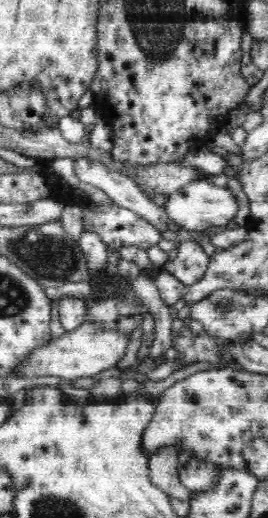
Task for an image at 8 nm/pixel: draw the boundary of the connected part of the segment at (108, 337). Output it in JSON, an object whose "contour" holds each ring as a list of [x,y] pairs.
{"contour":[[[87,323],[71,332],[65,332],[56,339],[48,342],[48,351],[40,351],[36,359],[32,359],[32,367],[28,371],[22,371],[22,365],[18,365],[18,377],[61,377],[68,380],[79,377],[92,377],[100,371],[110,369],[116,365],[116,361],[126,353],[128,341],[120,335],[122,330],[116,330],[106,324]]]}

